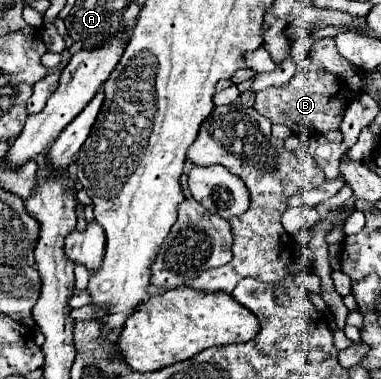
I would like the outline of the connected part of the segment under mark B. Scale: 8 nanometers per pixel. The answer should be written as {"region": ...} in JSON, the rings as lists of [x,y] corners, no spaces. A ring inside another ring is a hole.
{"region":[[[323,38],[319,40],[315,46],[313,46],[313,52],[311,52],[311,58],[307,60],[307,64],[295,72],[293,80],[287,84],[287,86],[281,86],[281,88],[267,88],[267,90],[261,90],[257,92],[257,98],[255,98],[255,110],[269,118],[273,124],[285,124],[291,128],[291,132],[309,132],[309,134],[325,134],[329,130],[339,130],[341,126],[341,118],[343,118],[343,112],[341,108],[345,108],[343,100],[337,96],[337,92],[333,90],[333,86],[329,84],[339,84],[339,78],[343,78],[343,72],[347,70],[357,70],[355,66],[351,66],[349,62],[345,62],[335,44],[333,44],[333,38]]]}

